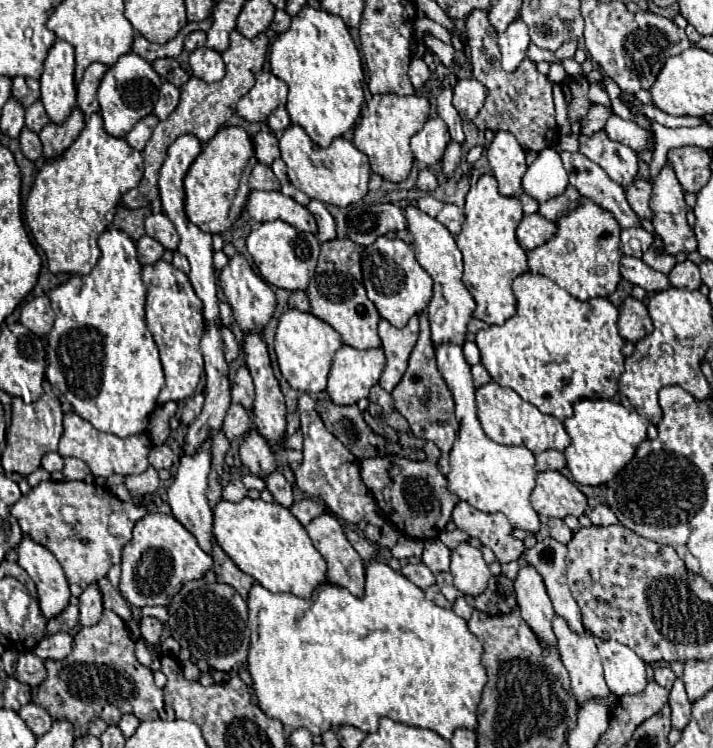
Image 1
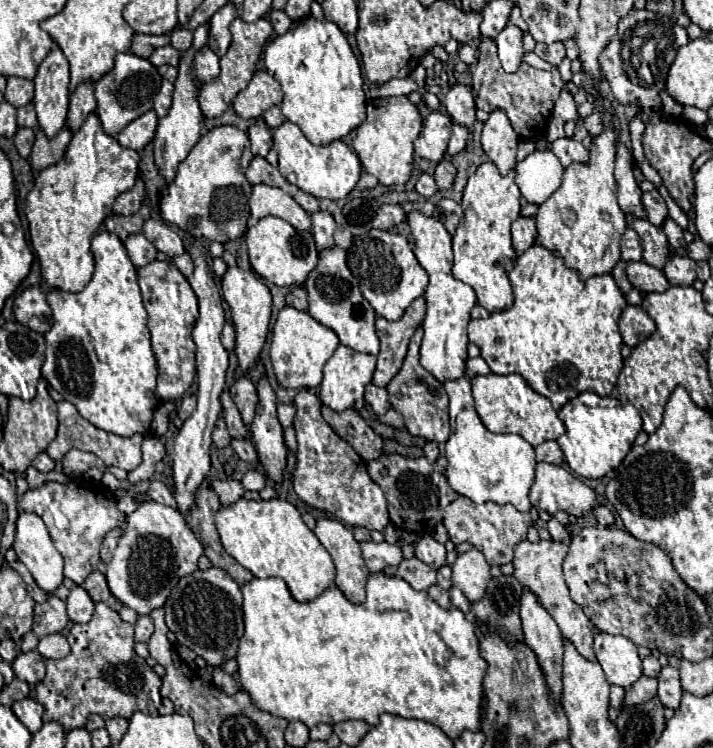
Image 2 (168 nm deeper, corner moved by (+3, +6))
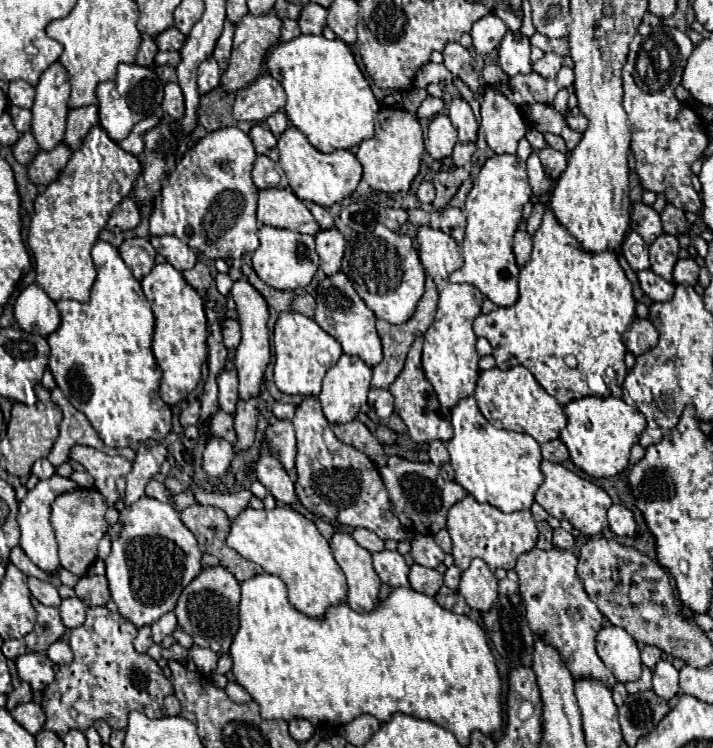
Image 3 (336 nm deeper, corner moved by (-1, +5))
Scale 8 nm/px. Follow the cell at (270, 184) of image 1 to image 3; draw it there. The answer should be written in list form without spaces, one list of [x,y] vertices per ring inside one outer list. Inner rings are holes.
[[[258,155],[254,169],[252,169],[252,179],[254,179],[258,189],[286,188],[289,186],[278,163],[270,161],[266,155]]]

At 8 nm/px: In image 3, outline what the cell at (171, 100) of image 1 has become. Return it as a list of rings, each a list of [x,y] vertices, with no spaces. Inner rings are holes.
[[[166,83],[166,93],[164,93],[162,107],[174,119],[184,117],[184,95],[182,95],[178,83]]]

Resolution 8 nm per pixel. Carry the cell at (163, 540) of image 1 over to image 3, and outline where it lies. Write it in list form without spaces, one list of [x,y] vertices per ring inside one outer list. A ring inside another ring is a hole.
[[[140,497],[140,501],[120,511],[118,519],[122,531],[112,541],[112,551],[104,561],[106,577],[118,613],[140,629],[152,625],[164,613],[174,611],[182,589],[202,571],[202,553],[196,537],[184,527],[170,503]]]

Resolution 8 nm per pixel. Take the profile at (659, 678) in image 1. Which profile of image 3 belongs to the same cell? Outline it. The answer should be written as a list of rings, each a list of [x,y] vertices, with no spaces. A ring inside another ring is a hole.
[[[646,645],[646,647],[642,649],[642,663],[644,663],[646,667],[654,669],[654,665],[656,665],[660,659],[662,659],[662,651],[660,651],[658,647]]]

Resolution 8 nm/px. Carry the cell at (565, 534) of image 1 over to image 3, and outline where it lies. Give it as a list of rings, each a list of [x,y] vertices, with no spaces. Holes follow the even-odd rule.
[[[560,527],[560,529],[554,531],[552,543],[554,543],[558,549],[572,549],[572,547],[574,547],[574,537],[572,537],[568,531],[564,531],[564,529]]]

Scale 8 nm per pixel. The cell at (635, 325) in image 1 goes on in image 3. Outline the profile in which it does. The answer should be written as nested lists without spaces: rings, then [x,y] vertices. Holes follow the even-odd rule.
[[[636,317],[634,323],[624,333],[624,345],[628,351],[638,357],[640,353],[646,353],[648,349],[654,349],[658,345],[658,331],[648,319]]]

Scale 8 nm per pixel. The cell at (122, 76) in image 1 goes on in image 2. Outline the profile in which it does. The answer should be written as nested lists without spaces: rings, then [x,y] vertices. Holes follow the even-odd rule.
[[[132,52],[116,54],[114,68],[108,74],[104,74],[94,86],[96,88],[96,102],[98,102],[96,114],[102,122],[104,132],[110,136],[116,136],[132,120],[136,120],[138,116],[142,116],[148,110],[152,110],[152,94],[158,90],[160,82],[162,82],[160,74],[146,58],[140,58]]]

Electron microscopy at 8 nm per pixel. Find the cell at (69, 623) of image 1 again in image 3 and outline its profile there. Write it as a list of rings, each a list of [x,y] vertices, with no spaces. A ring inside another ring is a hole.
[[[32,597],[32,605],[38,613],[38,619],[36,619],[36,625],[32,631],[32,635],[36,637],[32,651],[46,651],[54,641],[58,641],[64,635],[66,627],[62,623],[60,611],[56,607],[46,607],[40,601],[36,601],[34,597]]]

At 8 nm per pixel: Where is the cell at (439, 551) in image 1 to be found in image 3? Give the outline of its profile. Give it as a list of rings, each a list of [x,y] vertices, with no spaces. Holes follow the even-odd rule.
[[[416,533],[412,539],[412,557],[414,563],[422,565],[422,567],[438,567],[438,563],[444,561],[444,551],[434,543],[432,535],[422,535]]]

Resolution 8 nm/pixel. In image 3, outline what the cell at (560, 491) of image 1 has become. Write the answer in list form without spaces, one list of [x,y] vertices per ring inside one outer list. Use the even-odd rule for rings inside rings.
[[[542,461],[540,471],[544,475],[542,485],[536,491],[536,503],[540,503],[548,515],[556,517],[558,521],[566,519],[574,525],[574,529],[578,529],[584,535],[598,535],[602,529],[608,527],[606,521],[606,511],[612,505],[612,499],[608,497],[608,493],[600,487],[596,487],[592,481],[582,479],[580,475],[568,471],[566,467],[562,467],[560,463],[552,463],[552,461]]]

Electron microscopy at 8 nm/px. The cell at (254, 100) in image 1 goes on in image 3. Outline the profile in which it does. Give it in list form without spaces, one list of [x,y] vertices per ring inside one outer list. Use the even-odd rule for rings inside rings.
[[[262,75],[236,93],[232,115],[238,121],[264,121],[272,113],[282,111],[284,105],[282,85],[272,75]]]

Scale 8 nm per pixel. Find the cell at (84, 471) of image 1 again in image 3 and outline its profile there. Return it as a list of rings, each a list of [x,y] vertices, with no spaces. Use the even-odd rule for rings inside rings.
[[[74,445],[70,449],[70,457],[78,461],[94,477],[94,485],[104,495],[106,505],[108,507],[114,505],[114,501],[118,499],[116,479],[124,477],[132,469],[132,463],[122,455],[112,457],[106,455],[104,451],[98,451],[94,447],[84,447],[84,445]]]

